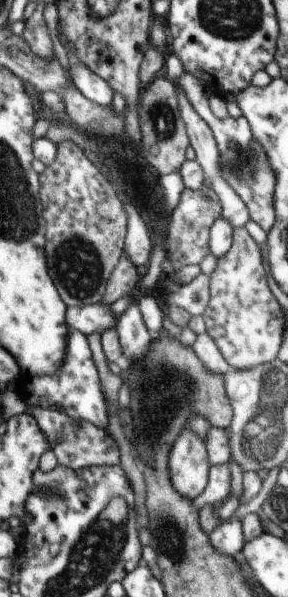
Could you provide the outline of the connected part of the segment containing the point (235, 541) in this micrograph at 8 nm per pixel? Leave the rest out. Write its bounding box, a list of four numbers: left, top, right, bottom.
[209,520,245,561]

